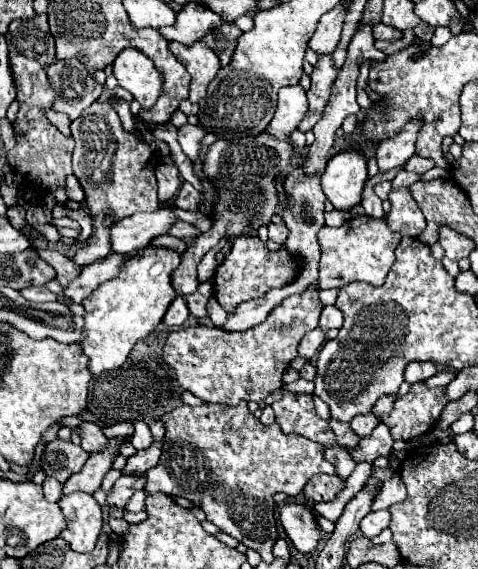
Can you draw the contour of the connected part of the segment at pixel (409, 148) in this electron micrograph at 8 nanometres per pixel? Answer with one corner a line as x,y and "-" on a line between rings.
423,114
411,118
407,122
407,126
403,126
397,136
393,138
385,138
379,146
377,146
377,164
379,164
379,172
389,172
401,164
405,164
413,154
415,154
415,140
417,134
423,126

